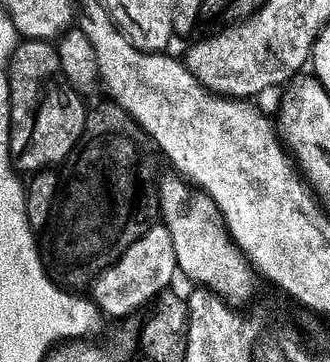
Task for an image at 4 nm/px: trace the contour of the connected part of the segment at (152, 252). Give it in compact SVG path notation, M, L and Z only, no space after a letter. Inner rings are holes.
M154 225L127 252L120 256L117 262L101 272L92 284L92 302L103 316L110 319L124 319L132 311L138 311L142 306L153 304L159 295L175 286L174 278L178 279L180 272L177 265L176 250L172 235L165 225Z

